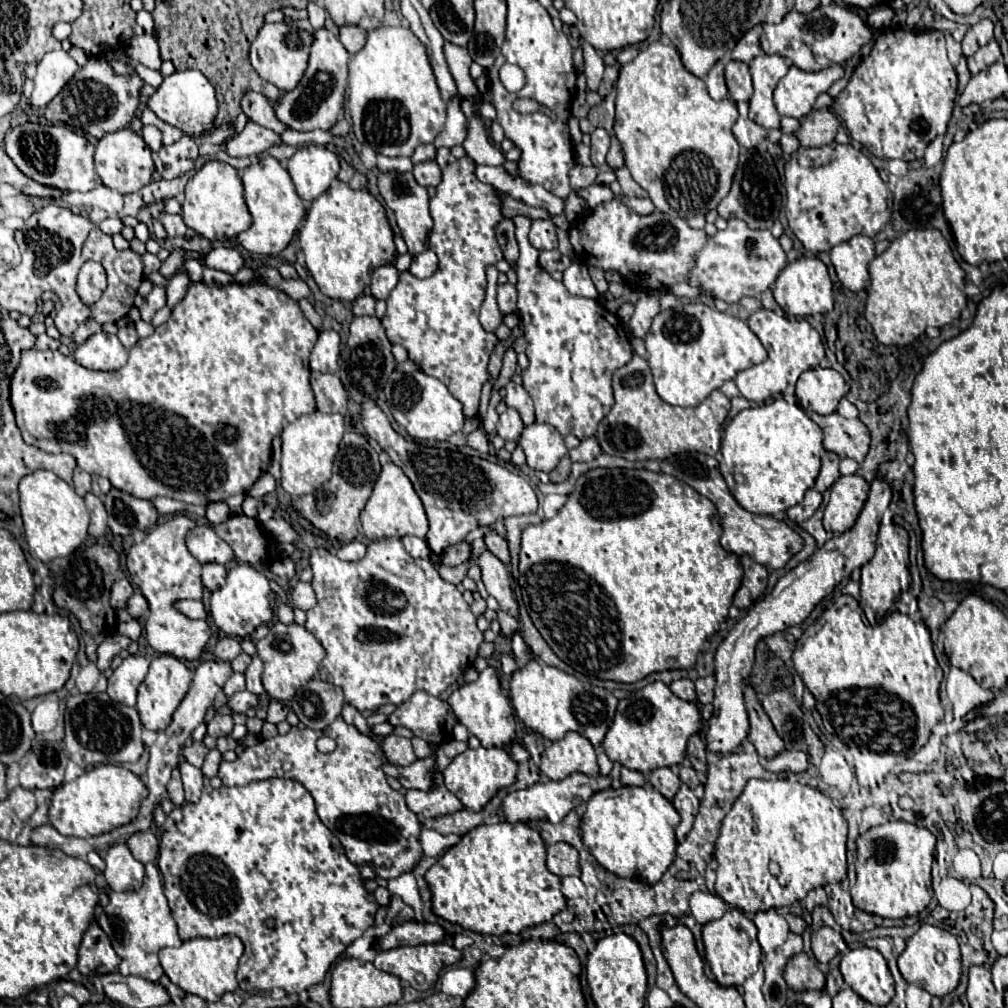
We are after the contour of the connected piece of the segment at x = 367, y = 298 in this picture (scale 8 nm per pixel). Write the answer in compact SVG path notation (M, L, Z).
M363 294L353 302L353 314L363 316L363 314L375 314L375 298L371 294Z

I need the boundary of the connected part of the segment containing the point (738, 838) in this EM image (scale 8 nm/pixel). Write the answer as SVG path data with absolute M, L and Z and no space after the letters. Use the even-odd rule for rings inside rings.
M785 778L773 782L749 780L741 796L735 800L733 808L721 820L721 828L713 852L713 858L717 860L715 896L719 896L725 904L739 908L747 916L771 908L791 906L793 902L803 900L811 890L847 878L845 840L847 840L847 822L841 810L833 804L833 800L827 794ZM771 860L779 864L781 868L779 876L773 876L769 872Z

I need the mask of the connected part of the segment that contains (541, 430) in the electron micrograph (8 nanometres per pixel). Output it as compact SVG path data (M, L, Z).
M531 424L521 434L521 446L527 456L527 466L533 470L551 472L567 454L563 436L551 424Z

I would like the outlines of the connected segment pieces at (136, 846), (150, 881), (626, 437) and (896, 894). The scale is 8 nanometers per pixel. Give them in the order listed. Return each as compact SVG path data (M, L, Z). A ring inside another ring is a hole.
M149 830L147 832L137 832L135 836L131 836L127 840L127 846L129 846L133 858L139 860L141 864L147 864L147 862L155 862L157 860L159 840Z
M147 872L143 886L139 890L121 894L111 892L109 904L103 908L103 914L99 918L99 926L109 936L113 950L121 958L119 972L123 976L133 974L149 982L157 982L163 976L163 968L159 964L159 950L165 946L181 944L177 934L177 924L163 894L163 882L159 872L157 874Z
M635 354L627 366L619 368L613 374L613 392L615 392L615 404L613 404L611 412L605 416L605 420L597 426L597 432L595 432L599 446L605 454L621 456L625 460L665 460L665 458L669 458L673 454L681 454L681 452L703 452L709 456L715 456L719 452L723 422L725 422L727 412L731 408L729 398L721 390L713 390L695 408L671 406L671 404L663 402L659 398L659 394L655 392L655 384L653 384L647 360Z
M893 820L881 826L869 828L857 838L855 872L857 882L851 888L853 904L881 918L905 918L917 916L933 898L931 888L931 864L935 858L935 834L927 828Z

